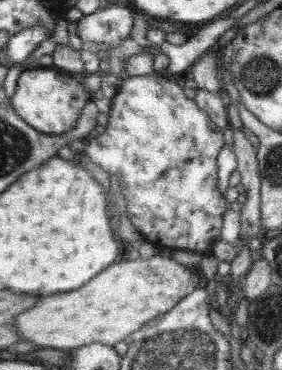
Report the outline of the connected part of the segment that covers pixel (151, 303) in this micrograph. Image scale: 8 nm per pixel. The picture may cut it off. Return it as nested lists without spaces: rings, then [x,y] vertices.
[[[154,254],[148,260],[122,260],[102,270],[74,291],[42,296],[32,308],[16,316],[18,339],[42,348],[74,350],[90,343],[114,346],[146,322],[169,312],[194,288],[193,277],[171,257]]]

